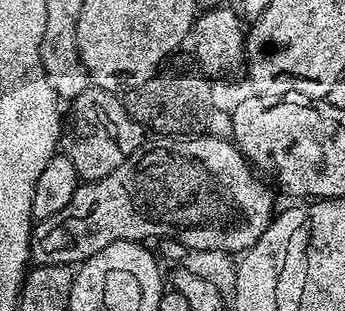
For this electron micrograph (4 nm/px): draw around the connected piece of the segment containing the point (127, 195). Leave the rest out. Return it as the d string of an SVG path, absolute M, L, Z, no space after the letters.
M152 136L144 140L133 151L133 155L129 155L125 163L117 167L117 171L109 171L109 175L96 181L83 181L77 187L73 199L69 199L65 211L57 211L57 215L49 215L49 219L34 222L31 230L31 261L35 265L75 267L97 255L97 251L109 247L109 243L142 242L147 239L143 237L179 240L188 251L195 252L196 249L199 253L239 255L251 249L253 243L265 235L273 220L272 186L253 172L234 141L226 136L209 136Z

